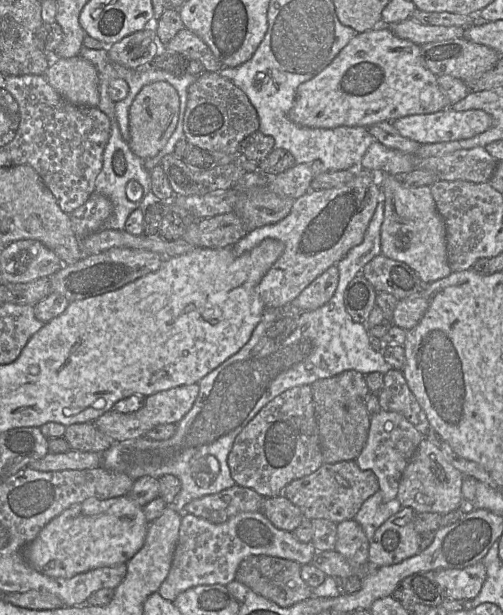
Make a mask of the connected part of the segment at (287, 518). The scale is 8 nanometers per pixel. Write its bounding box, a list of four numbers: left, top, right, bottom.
[261,494,304,532]

